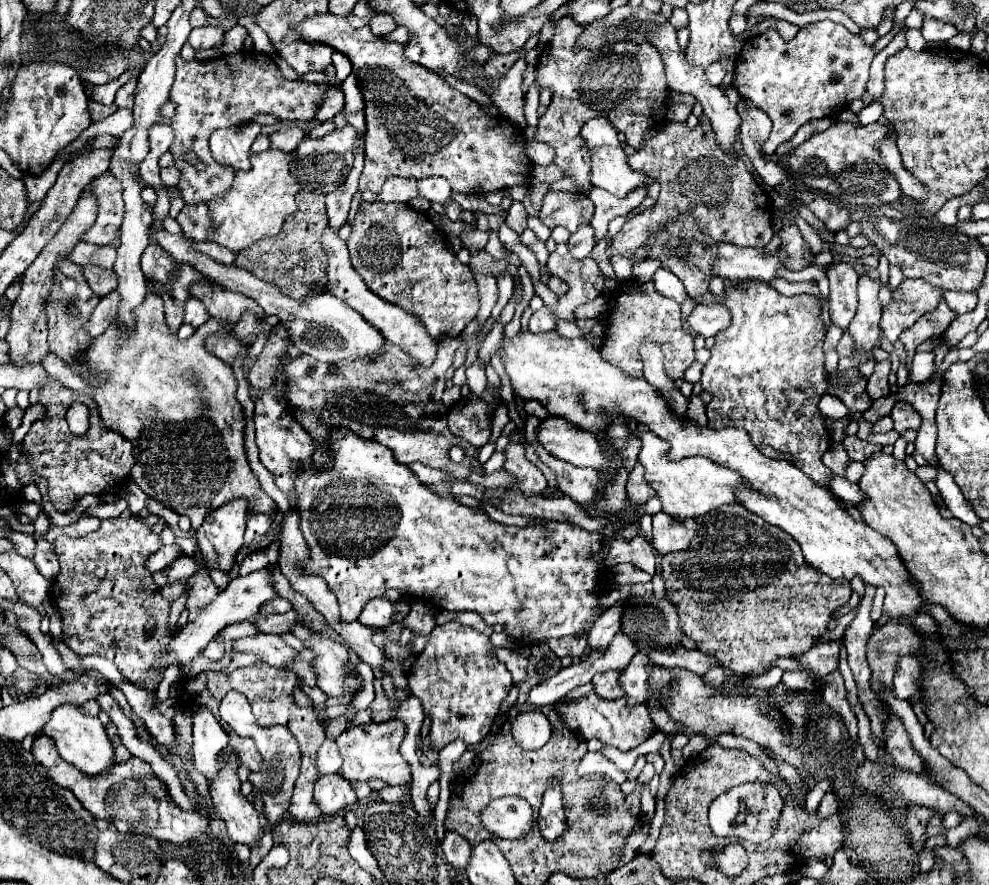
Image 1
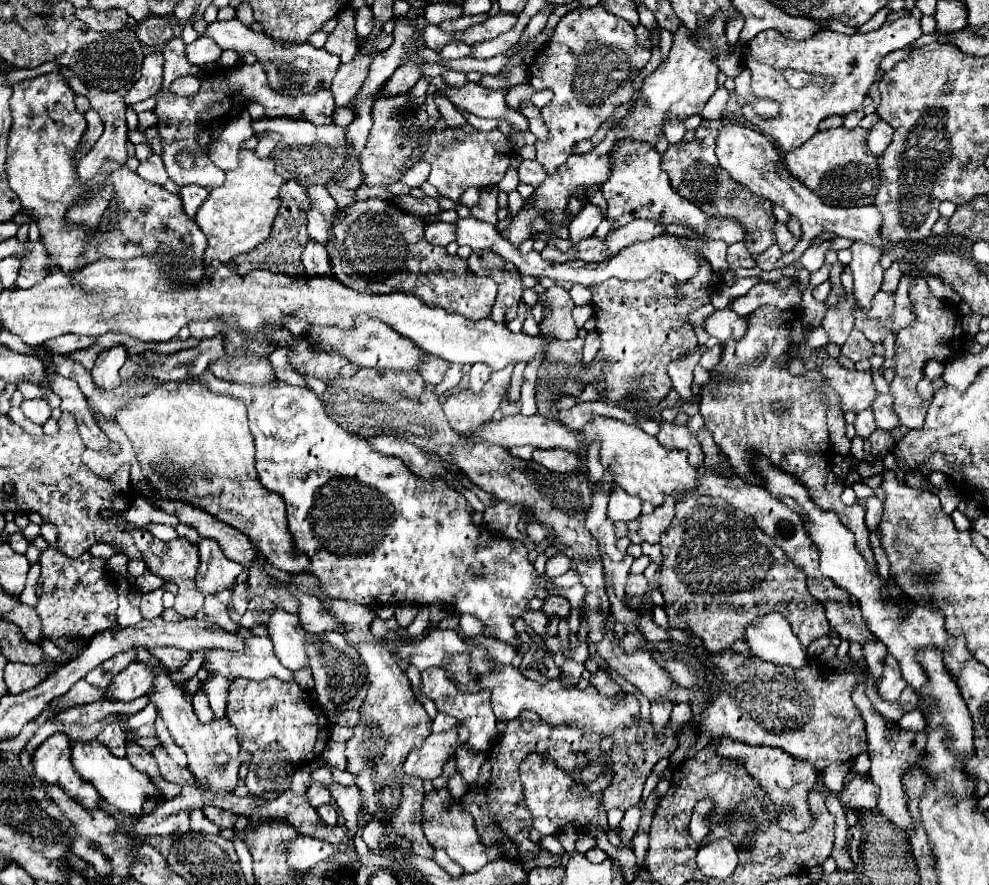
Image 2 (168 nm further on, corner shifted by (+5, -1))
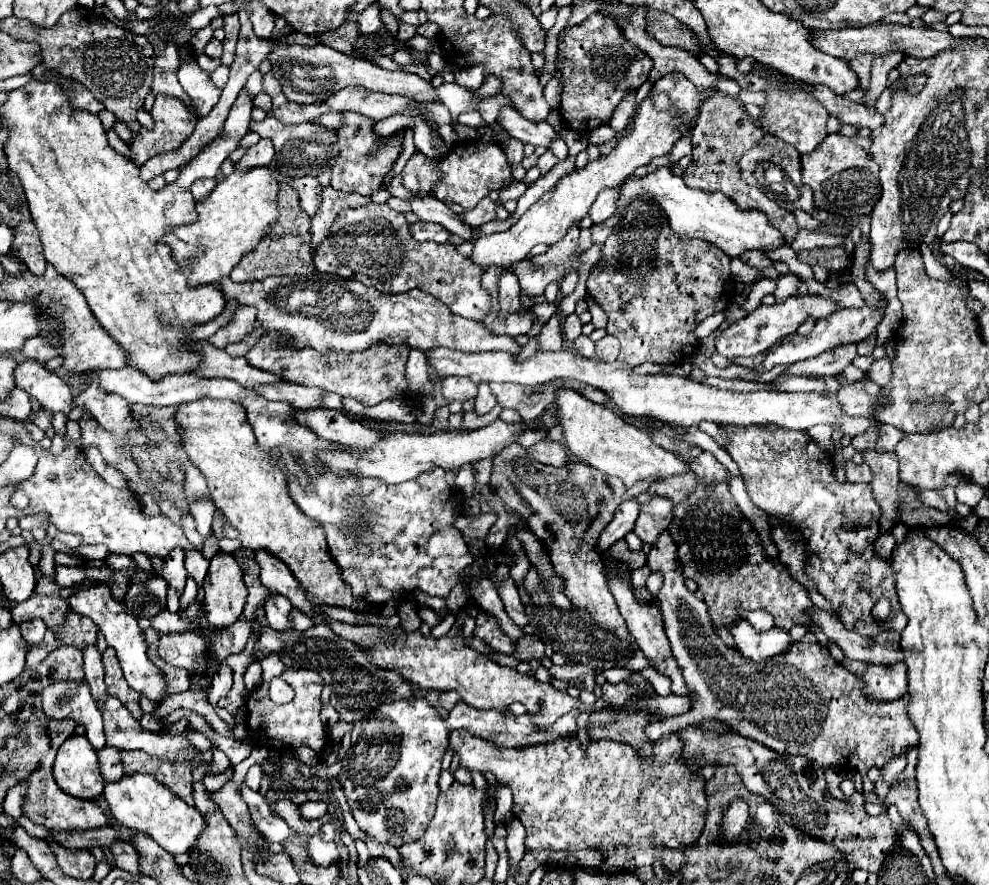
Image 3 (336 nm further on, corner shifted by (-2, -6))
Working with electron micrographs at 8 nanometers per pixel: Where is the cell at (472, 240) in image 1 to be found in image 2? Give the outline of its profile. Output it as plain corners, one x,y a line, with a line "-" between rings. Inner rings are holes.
441,221
433,223
433,225
427,225
425,227
425,239
429,243
447,247
449,243
453,243
457,239
457,227
449,225
449,223
441,223

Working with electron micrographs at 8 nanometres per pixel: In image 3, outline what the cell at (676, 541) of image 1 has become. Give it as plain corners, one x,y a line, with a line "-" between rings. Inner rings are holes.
654,496
650,502
642,504
642,514
634,526
634,532
640,536
642,542
654,544
658,534
668,528
672,522
672,508
674,504
668,498

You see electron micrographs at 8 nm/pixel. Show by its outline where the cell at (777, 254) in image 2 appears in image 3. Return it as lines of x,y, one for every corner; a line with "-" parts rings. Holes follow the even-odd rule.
750,250
750,252
746,252
746,254
742,254
742,256
738,256
744,264
748,264
748,266
754,266
754,268
768,268
768,266
774,266
774,262
770,260
770,258
766,258
764,254
762,254
762,250

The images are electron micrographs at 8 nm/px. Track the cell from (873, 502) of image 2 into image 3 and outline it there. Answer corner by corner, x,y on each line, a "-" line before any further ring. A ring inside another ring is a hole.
882,534
876,542
874,542
874,550
880,554
882,560
888,560
892,554
892,548
896,546
896,540
892,534

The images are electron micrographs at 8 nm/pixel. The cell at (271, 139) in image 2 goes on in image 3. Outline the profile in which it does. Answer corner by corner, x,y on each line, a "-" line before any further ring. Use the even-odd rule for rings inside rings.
260,140
256,146
248,148
246,154
240,158
240,162
236,162
236,170
250,170
254,166
270,166
274,158
274,148
270,140

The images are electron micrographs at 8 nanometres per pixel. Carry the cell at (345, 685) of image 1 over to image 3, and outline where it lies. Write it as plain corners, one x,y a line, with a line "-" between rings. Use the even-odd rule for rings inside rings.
270,594
266,596
266,618
268,618
268,626
274,630
290,630
290,620
288,614
292,610
292,604
286,596
282,594

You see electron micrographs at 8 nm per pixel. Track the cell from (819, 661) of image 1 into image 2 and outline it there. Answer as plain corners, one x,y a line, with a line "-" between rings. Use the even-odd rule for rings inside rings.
779,613
755,619
745,633
753,655
759,659
771,661
775,665
791,665
793,669
807,665
805,647
793,635
787,619

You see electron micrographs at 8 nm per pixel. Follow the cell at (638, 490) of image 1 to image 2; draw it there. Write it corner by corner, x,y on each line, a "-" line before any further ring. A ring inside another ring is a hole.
619,485
613,487
613,493
609,497
609,519
611,521
631,521
641,515
641,499
635,495
625,493

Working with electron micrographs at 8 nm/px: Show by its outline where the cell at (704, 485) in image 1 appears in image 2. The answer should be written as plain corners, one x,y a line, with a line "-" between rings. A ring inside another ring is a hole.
597,415
581,429
581,441
583,445
591,445
597,439
601,443
599,451
601,463
613,471
615,483
623,485
627,493
633,493
643,501
649,501
651,505
659,507
663,505
663,499
667,495
673,499
683,499
689,491
697,489
699,479
695,477
695,467
689,465
687,453
665,449
657,441
657,437
647,435
637,425

